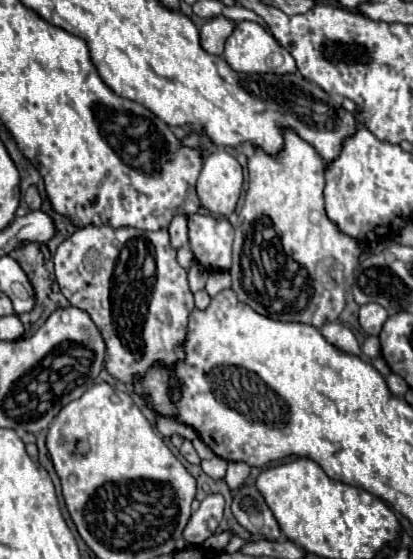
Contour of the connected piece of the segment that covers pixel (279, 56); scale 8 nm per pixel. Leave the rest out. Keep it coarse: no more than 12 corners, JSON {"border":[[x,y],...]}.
{"border":[[237,22],[223,58],[243,74],[293,74],[295,60],[255,22]]}

